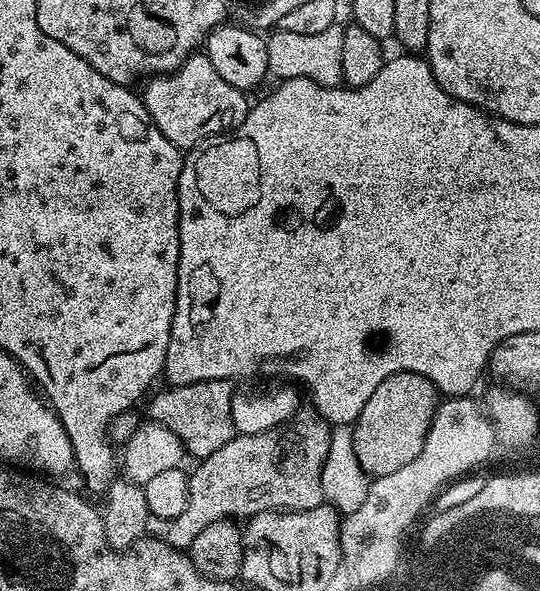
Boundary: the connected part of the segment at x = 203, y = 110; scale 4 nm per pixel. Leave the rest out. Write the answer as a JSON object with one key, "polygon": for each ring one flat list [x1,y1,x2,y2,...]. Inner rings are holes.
{"polygon":[[195,54,190,56,174,72,167,72,160,76,151,76,145,81,146,89,140,92,142,105,148,110,152,122,180,150,195,148,202,140,207,140,209,136,221,136,231,130,237,130,244,122,244,118,250,112,251,101,246,101,247,93,236,86,228,86,220,74,216,74,212,62,205,54]]}

